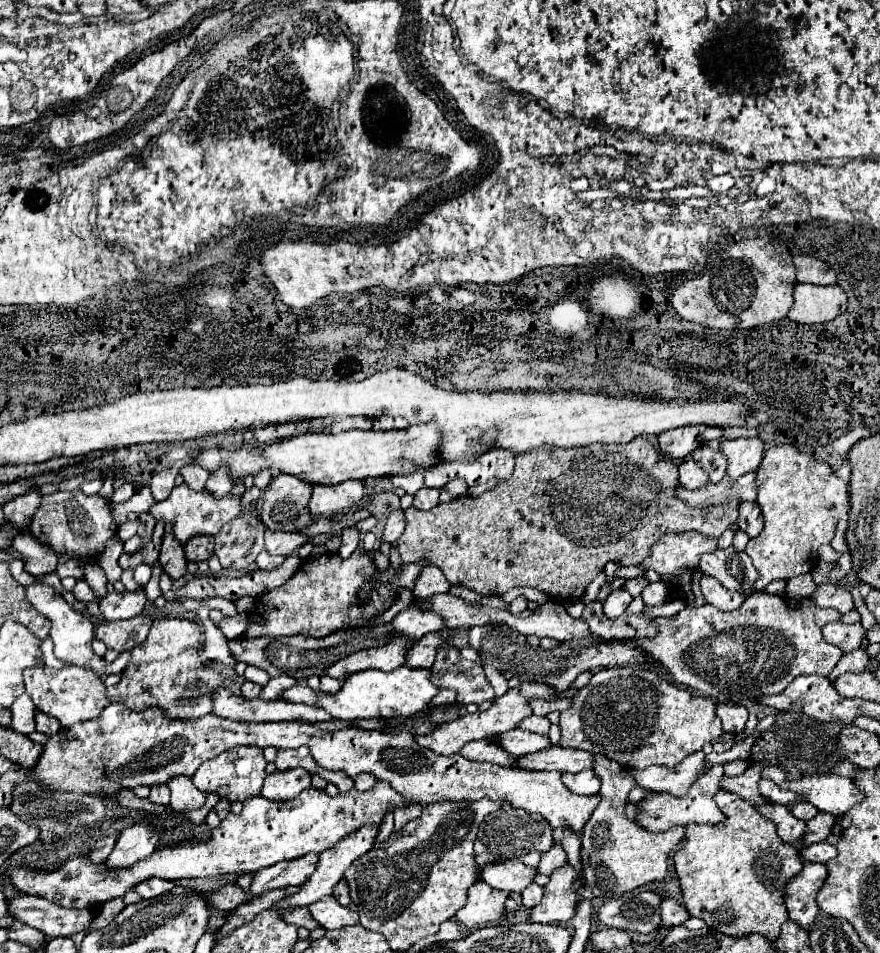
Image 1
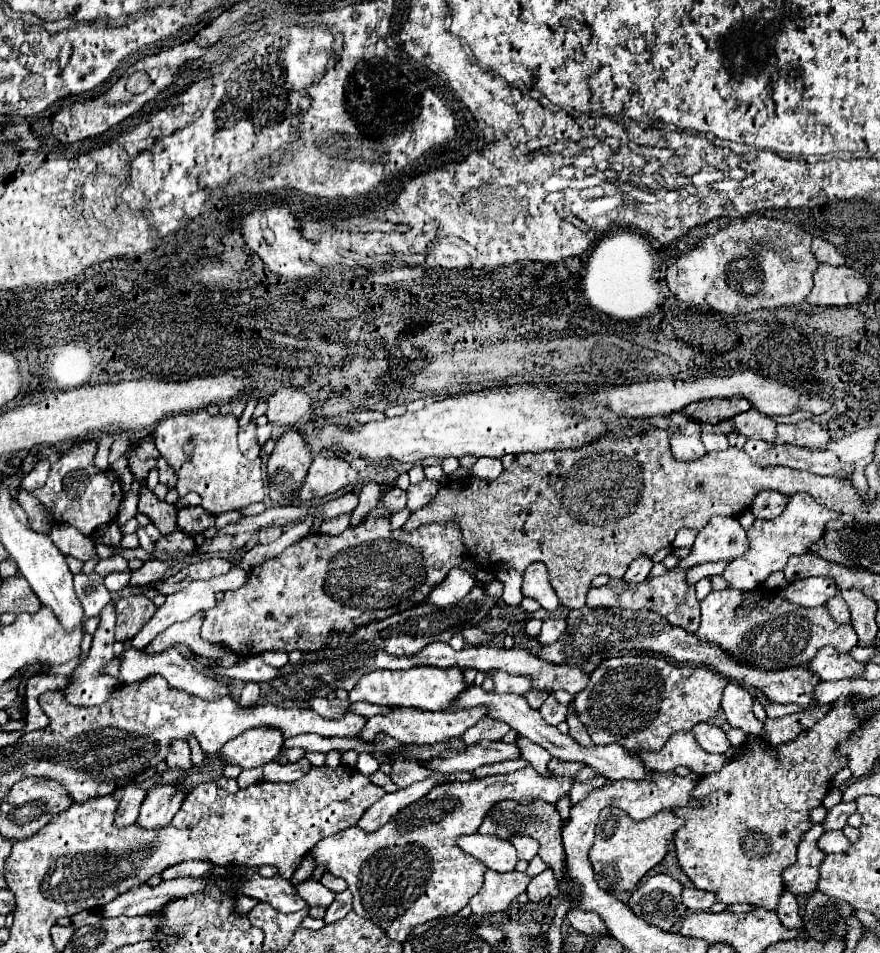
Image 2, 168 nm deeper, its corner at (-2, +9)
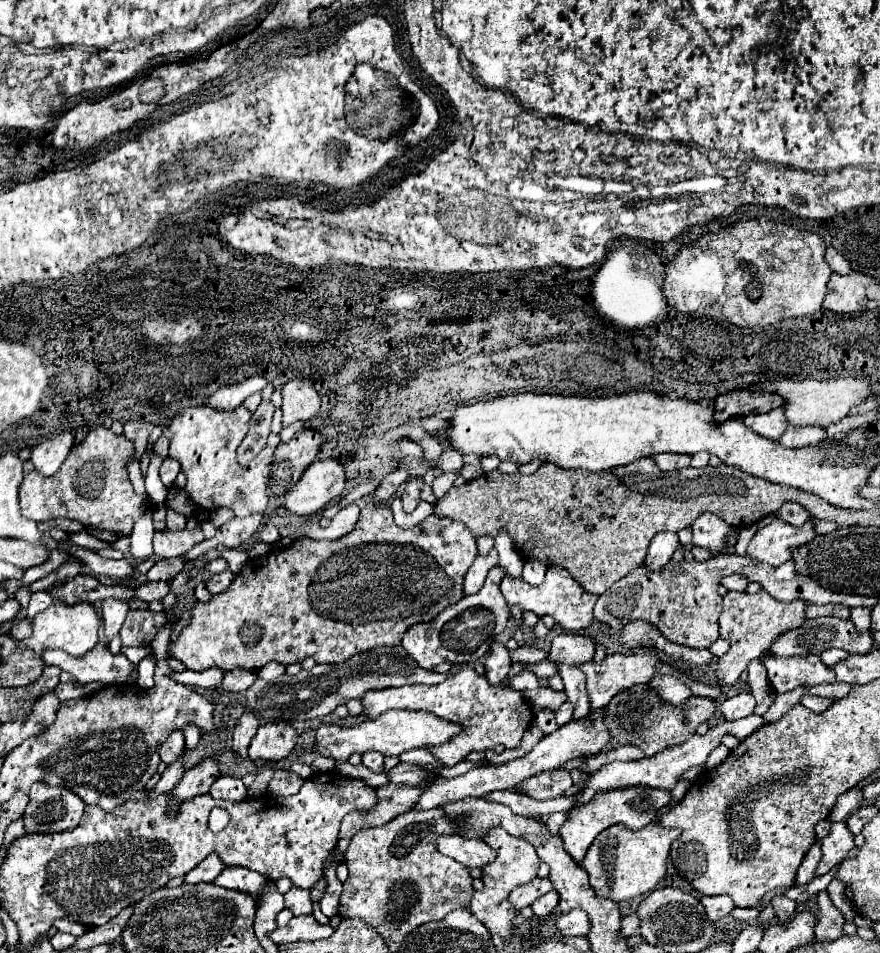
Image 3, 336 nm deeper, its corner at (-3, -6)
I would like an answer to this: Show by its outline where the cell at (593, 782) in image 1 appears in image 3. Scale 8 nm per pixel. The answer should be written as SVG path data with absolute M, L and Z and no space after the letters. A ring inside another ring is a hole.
M551 770L541 772L537 776L531 776L523 784L515 788L515 792L523 792L535 800L549 800L563 796L573 786L571 776L567 770Z

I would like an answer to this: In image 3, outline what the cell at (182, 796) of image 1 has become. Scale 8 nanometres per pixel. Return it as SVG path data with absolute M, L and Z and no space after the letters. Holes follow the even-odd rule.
M177 730L165 740L165 744L161 744L159 756L165 762L165 766L169 766L173 764L173 760L181 760L183 754L185 754L185 738L183 738L183 732Z

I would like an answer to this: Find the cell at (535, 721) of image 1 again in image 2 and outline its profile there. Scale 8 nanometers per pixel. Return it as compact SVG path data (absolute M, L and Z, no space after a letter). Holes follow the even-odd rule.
M550 693L550 697L546 699L546 703L540 707L540 715L542 715L550 725L558 725L560 721L566 719L566 707L556 701L556 695L554 695L554 693Z

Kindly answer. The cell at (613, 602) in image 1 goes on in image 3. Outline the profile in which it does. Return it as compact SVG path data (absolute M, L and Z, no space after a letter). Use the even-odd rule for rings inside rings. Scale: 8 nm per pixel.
M661 532L657 534L651 544L649 544L649 552L647 552L647 558L645 558L645 564L649 564L649 568L657 570L657 568L663 568L665 564L669 564L673 552L677 550L679 546L679 540L677 540L677 534L673 532Z

